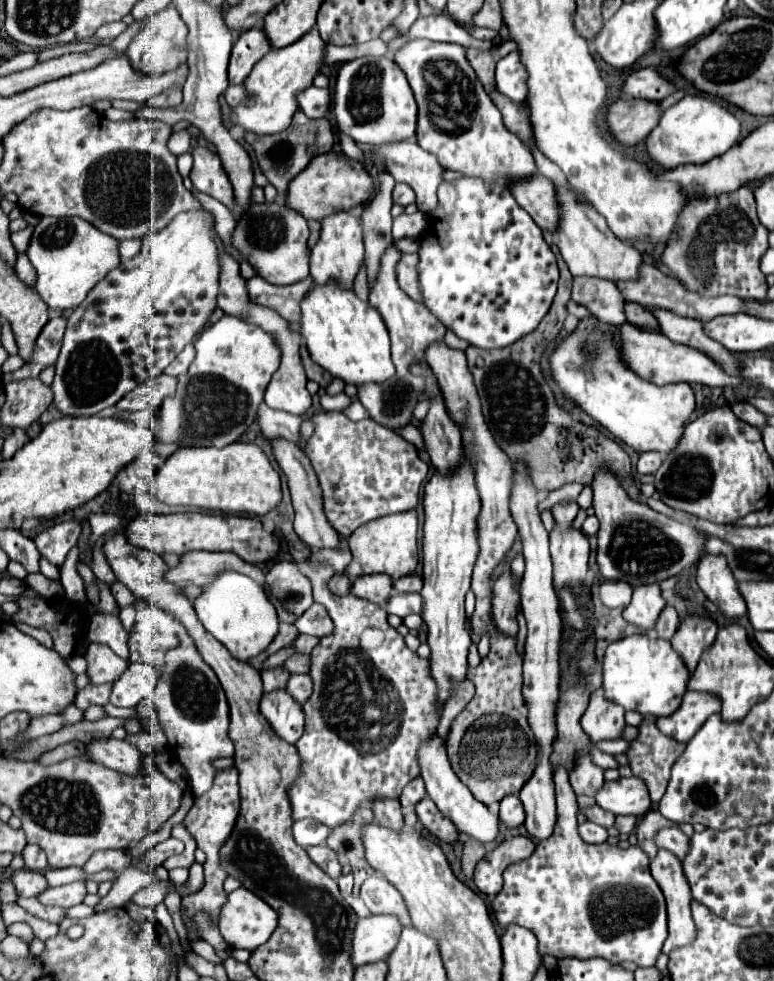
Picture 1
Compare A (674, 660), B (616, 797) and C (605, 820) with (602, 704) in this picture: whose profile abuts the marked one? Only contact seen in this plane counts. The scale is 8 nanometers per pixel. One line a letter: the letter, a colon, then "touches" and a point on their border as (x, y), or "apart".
A: touches (612, 701)
B: apart
C: apart

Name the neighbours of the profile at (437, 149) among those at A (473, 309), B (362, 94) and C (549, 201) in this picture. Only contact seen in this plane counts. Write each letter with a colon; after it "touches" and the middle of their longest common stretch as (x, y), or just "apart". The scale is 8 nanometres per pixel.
A: touches (486, 181)
B: touches (412, 92)
C: touches (522, 179)

